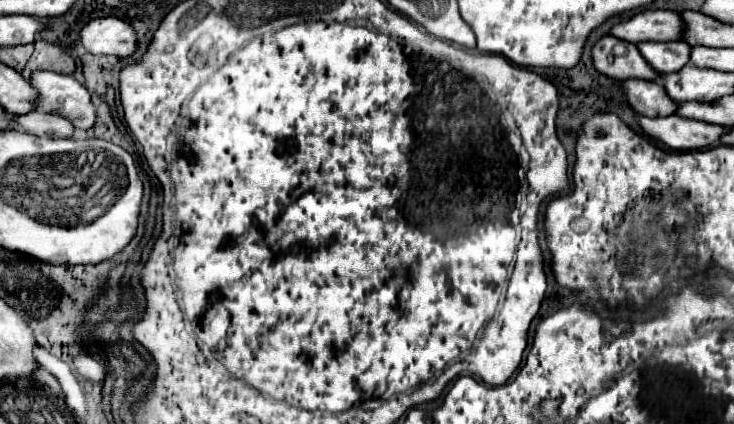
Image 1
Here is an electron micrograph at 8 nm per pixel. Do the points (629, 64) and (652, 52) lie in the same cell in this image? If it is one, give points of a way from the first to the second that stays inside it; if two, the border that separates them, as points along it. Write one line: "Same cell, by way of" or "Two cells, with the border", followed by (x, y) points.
Two cells, with the border (637, 44), (639, 52), (642, 54), (642, 57), (656, 71), (658, 71), (659, 74), (661, 74)

